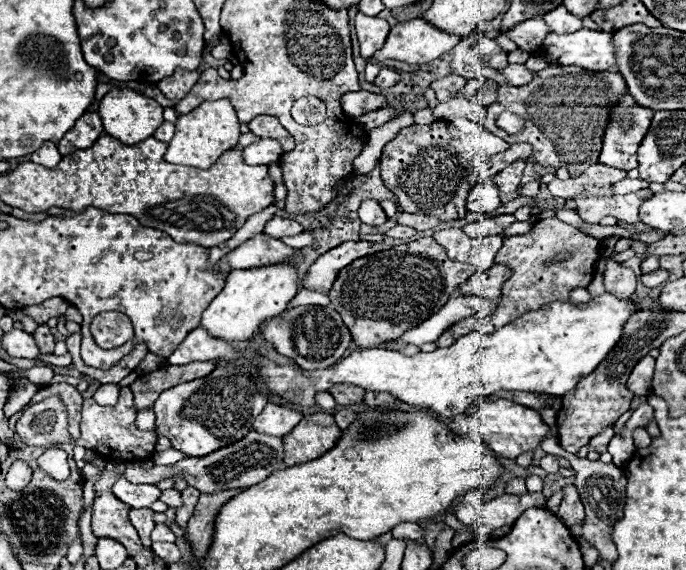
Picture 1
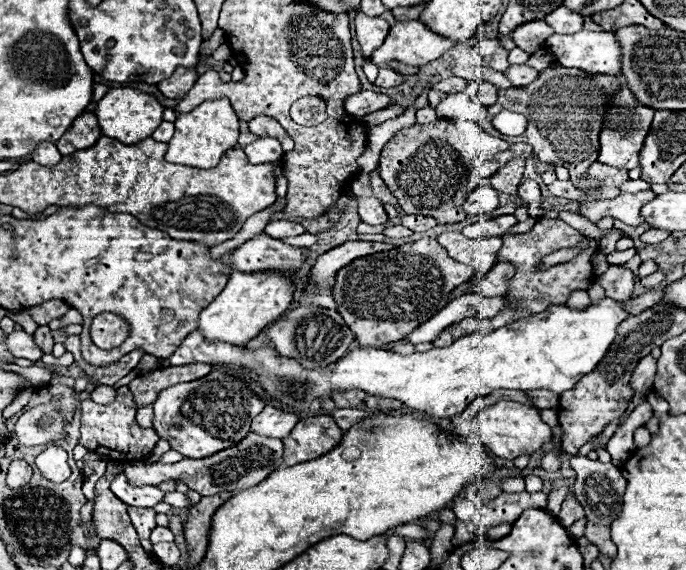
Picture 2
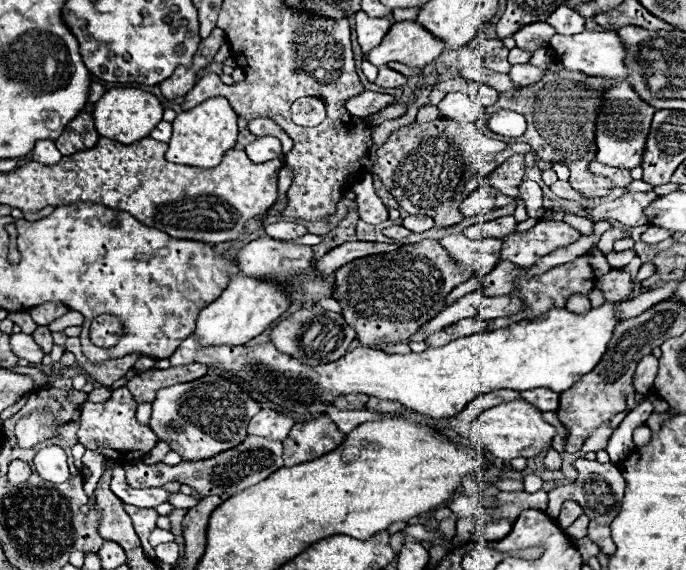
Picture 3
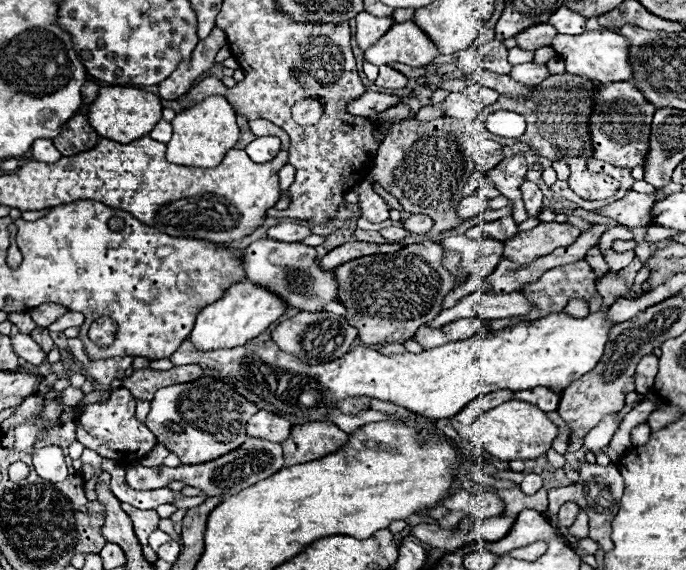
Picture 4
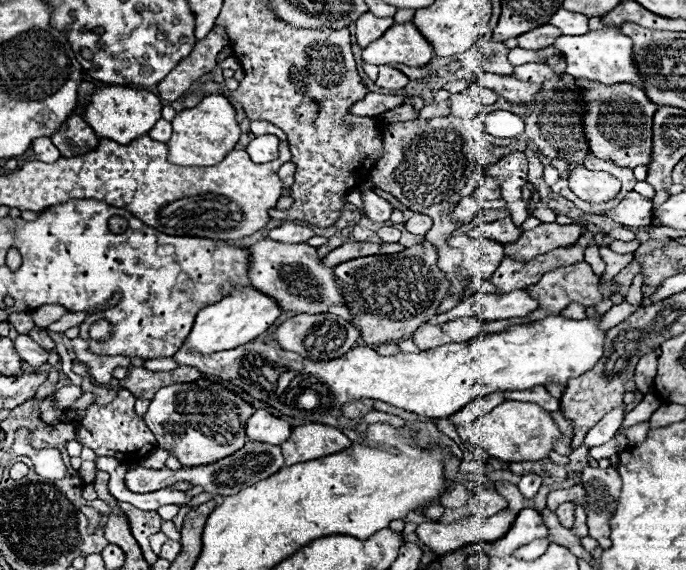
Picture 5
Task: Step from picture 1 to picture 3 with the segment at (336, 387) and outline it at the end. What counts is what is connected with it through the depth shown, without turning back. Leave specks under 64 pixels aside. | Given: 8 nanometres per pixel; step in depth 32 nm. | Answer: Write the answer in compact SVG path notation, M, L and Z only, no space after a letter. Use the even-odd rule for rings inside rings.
M346 394L346 396L338 396L338 400L334 400L336 408L340 410L360 410L364 408L368 402L366 394Z

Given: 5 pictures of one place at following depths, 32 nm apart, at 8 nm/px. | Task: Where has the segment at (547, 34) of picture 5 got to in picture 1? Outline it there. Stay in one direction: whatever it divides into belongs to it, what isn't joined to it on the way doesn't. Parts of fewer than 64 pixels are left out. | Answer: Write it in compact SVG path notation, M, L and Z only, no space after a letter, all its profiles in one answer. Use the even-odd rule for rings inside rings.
M534 16L534 18L528 18L524 22L518 22L514 28L506 30L506 36L518 44L520 50L524 52L534 52L542 40L546 38L548 34L548 26L544 24L544 20L540 16Z

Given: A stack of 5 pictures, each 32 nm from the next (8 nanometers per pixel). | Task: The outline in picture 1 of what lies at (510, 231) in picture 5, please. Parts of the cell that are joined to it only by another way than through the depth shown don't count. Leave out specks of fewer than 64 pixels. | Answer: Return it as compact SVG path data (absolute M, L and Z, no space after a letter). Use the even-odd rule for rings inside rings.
M500 214L500 216L492 216L492 218L482 218L482 220L470 222L462 230L468 236L494 236L494 234L500 234L514 220L516 220L514 214Z

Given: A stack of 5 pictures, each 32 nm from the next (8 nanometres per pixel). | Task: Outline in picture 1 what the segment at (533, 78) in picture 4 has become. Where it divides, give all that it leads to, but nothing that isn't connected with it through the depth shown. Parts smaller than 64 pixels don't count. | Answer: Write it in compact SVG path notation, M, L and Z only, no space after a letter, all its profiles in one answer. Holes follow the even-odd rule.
M508 64L506 68L502 68L502 70L498 70L504 78L506 78L506 82L508 84L512 84L512 86L524 86L524 84L528 84L530 80L532 80L532 76L534 76L534 72L532 70L528 70L528 68L524 68L522 64Z

